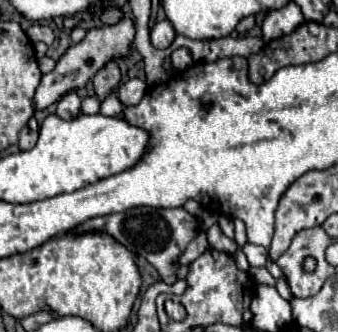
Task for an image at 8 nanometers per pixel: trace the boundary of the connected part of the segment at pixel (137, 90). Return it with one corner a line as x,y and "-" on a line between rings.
129,79
127,83
119,85
119,89
117,89
117,97
125,107
137,105
137,101
141,101
141,97
145,97
145,93
147,93
147,83
141,79

